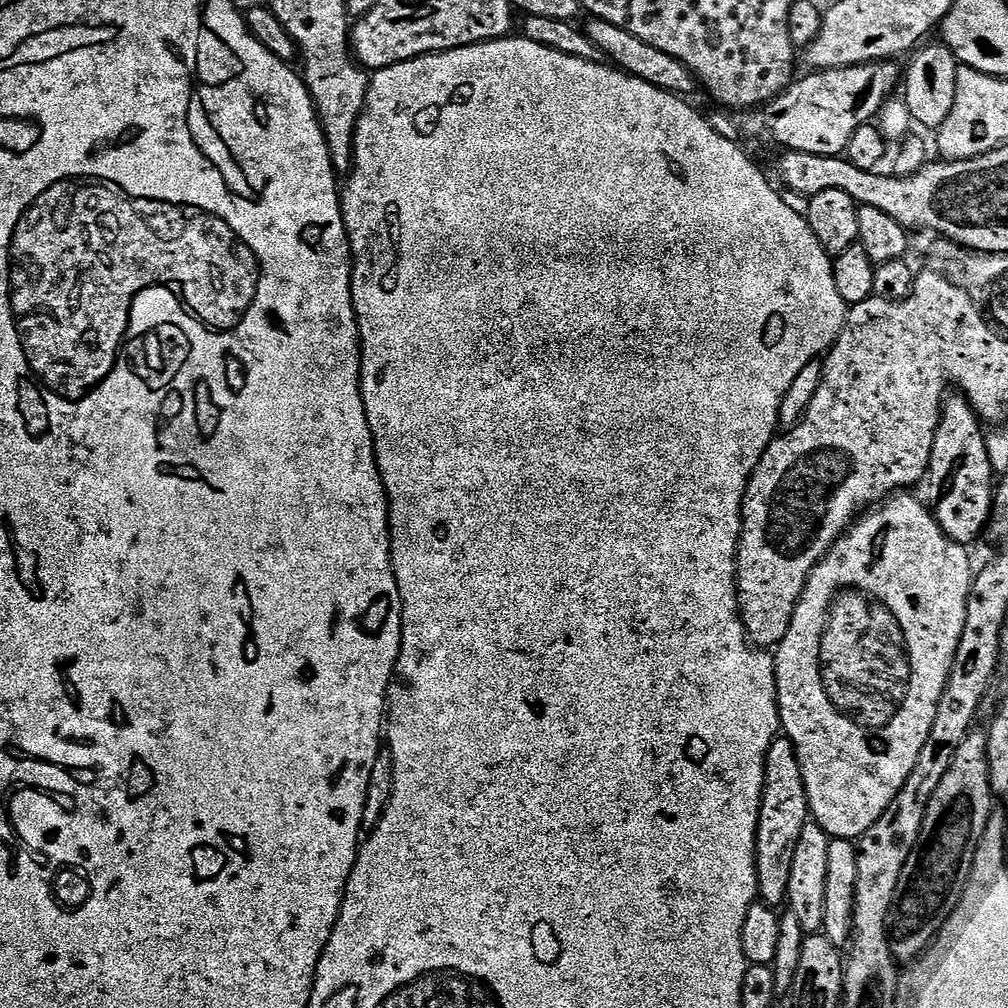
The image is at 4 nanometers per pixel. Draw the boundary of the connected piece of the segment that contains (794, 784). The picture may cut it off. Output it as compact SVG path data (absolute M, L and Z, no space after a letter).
M781 734L772 741L764 763L764 793L760 803L760 817L756 831L756 891L766 906L779 909L788 899L790 890L790 865L794 863L794 849L798 846L798 837L810 822L806 782L802 778L802 766L798 754L787 736Z

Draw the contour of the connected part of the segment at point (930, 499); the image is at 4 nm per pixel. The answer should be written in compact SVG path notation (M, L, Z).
M963 394L955 395L949 395L940 409L938 430L934 434L934 446L930 450L930 462L928 463L928 475L926 477L926 485L928 484L926 500L930 505L933 518L936 519L938 526L946 534L946 538L950 538L958 544L972 546L972 543L983 532L986 532L993 517L994 473L988 453L986 432L980 429L982 421Z

